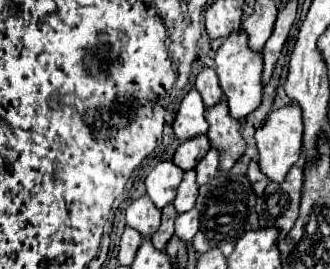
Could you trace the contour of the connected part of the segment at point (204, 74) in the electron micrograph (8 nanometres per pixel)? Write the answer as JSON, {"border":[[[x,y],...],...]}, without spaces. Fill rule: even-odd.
{"border":[[[203,67],[203,71],[197,75],[195,87],[203,95],[205,107],[215,105],[223,97],[223,91],[221,91],[221,85],[219,85],[219,79],[217,79],[217,71],[213,67]]]}

